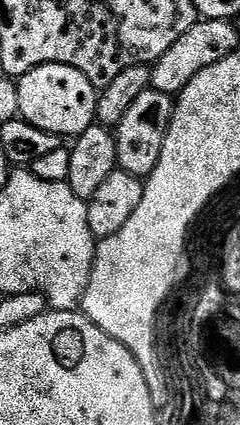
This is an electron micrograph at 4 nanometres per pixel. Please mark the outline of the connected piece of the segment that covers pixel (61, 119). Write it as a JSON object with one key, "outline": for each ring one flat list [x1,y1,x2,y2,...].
{"outline":[[40,65,17,81,19,91,20,120,39,127,39,131,51,131,63,139,76,139,97,120,98,89,83,71,66,65]]}

